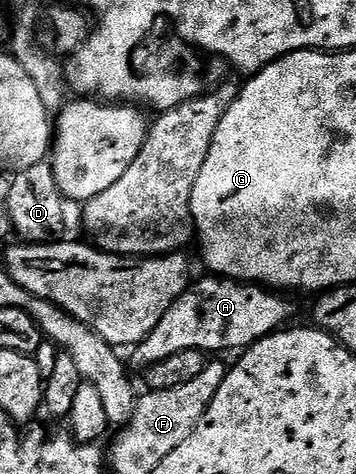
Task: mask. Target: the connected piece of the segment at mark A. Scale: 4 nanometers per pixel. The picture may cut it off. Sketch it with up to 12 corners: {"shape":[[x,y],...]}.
{"shape":[[195,280],[131,348],[133,368],[182,349],[239,352],[285,326],[263,285]]}

